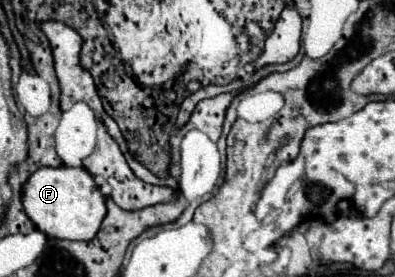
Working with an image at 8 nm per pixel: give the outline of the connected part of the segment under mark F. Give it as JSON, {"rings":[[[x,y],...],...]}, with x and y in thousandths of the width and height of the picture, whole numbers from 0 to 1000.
{"rings":[[[99,606],[58,671],[58,744],[89,816],[124,859],[235,866],[271,780],[266,708],[215,606]]]}

